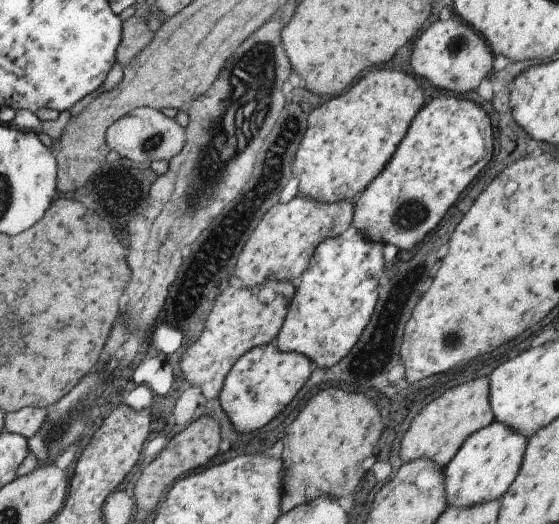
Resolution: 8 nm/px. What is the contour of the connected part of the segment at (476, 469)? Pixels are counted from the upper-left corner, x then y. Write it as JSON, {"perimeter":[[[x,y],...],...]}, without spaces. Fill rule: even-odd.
{"perimeter":[[[495,421],[470,434],[442,468],[447,507],[465,508],[499,500],[517,474],[526,440],[509,427]]]}

